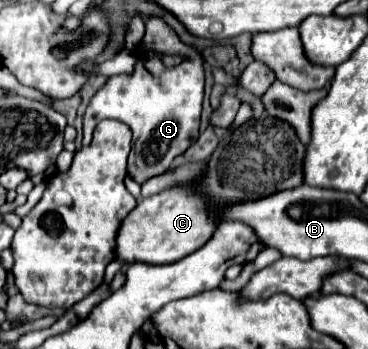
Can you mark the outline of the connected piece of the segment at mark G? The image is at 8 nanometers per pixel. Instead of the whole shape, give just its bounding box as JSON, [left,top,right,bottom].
[83,16,205,182]

